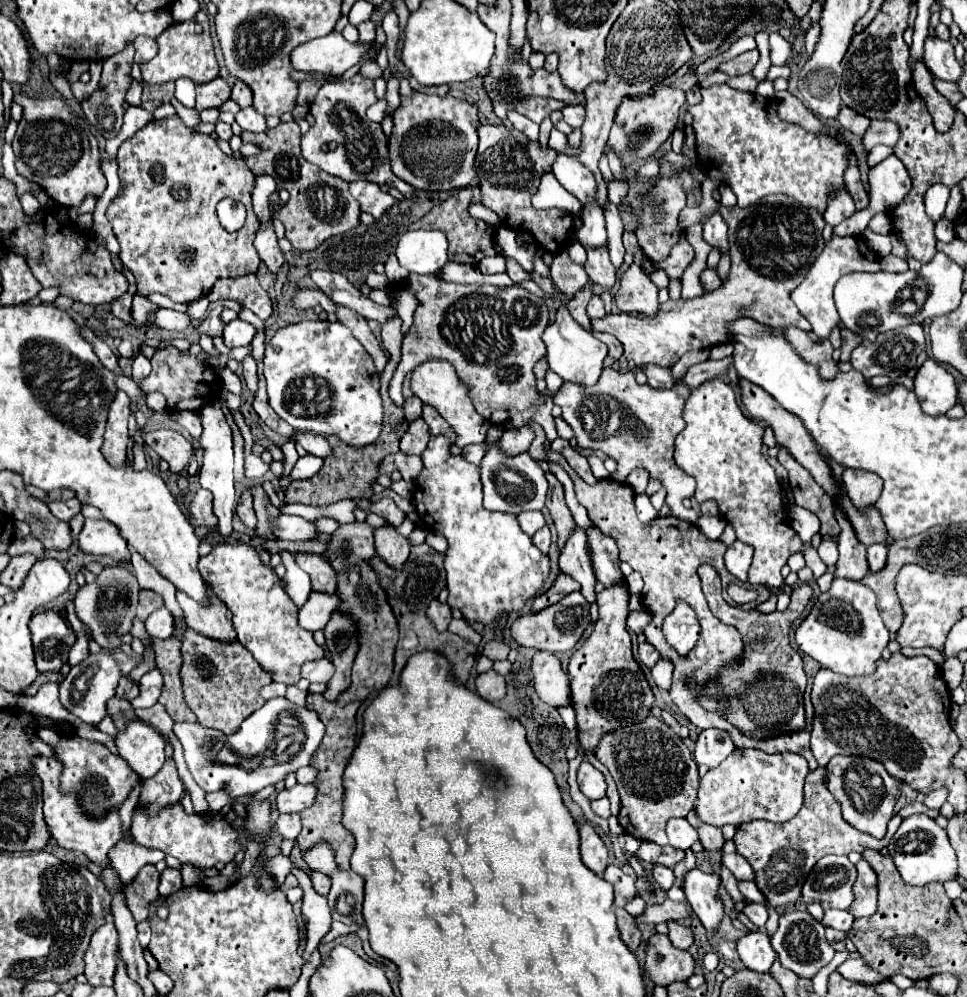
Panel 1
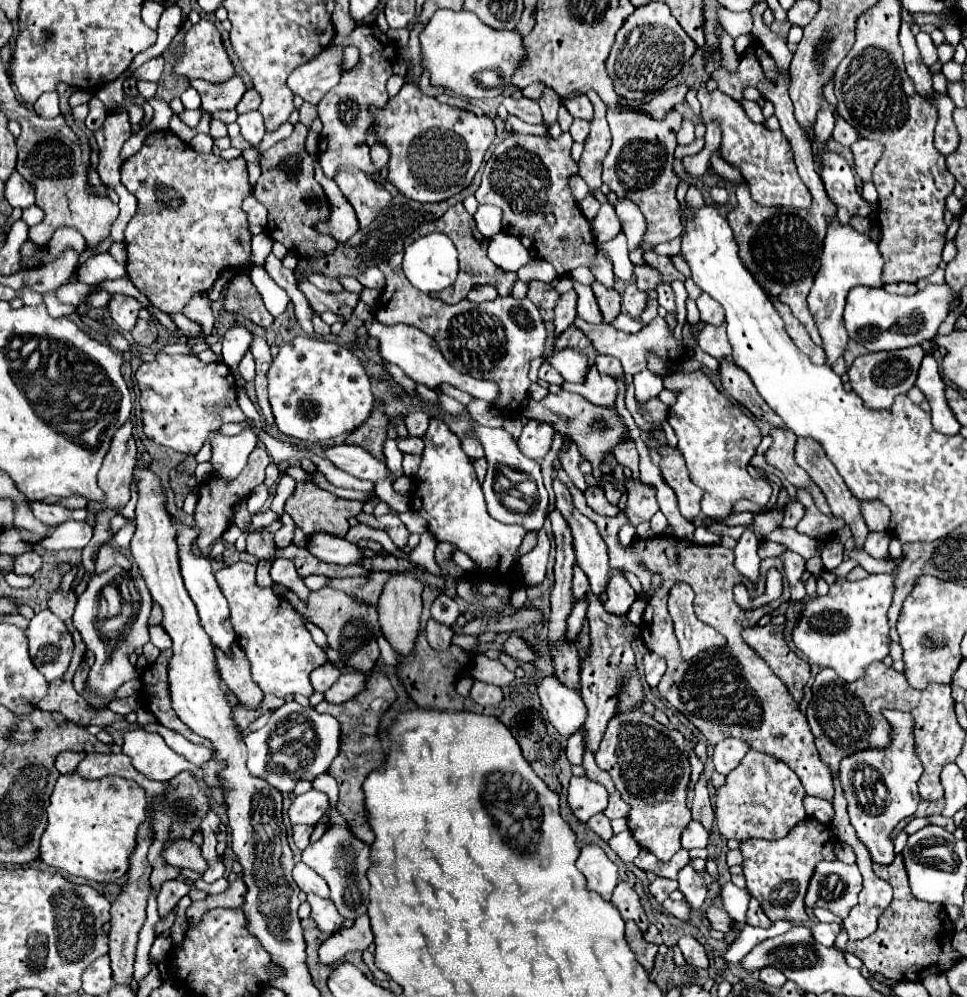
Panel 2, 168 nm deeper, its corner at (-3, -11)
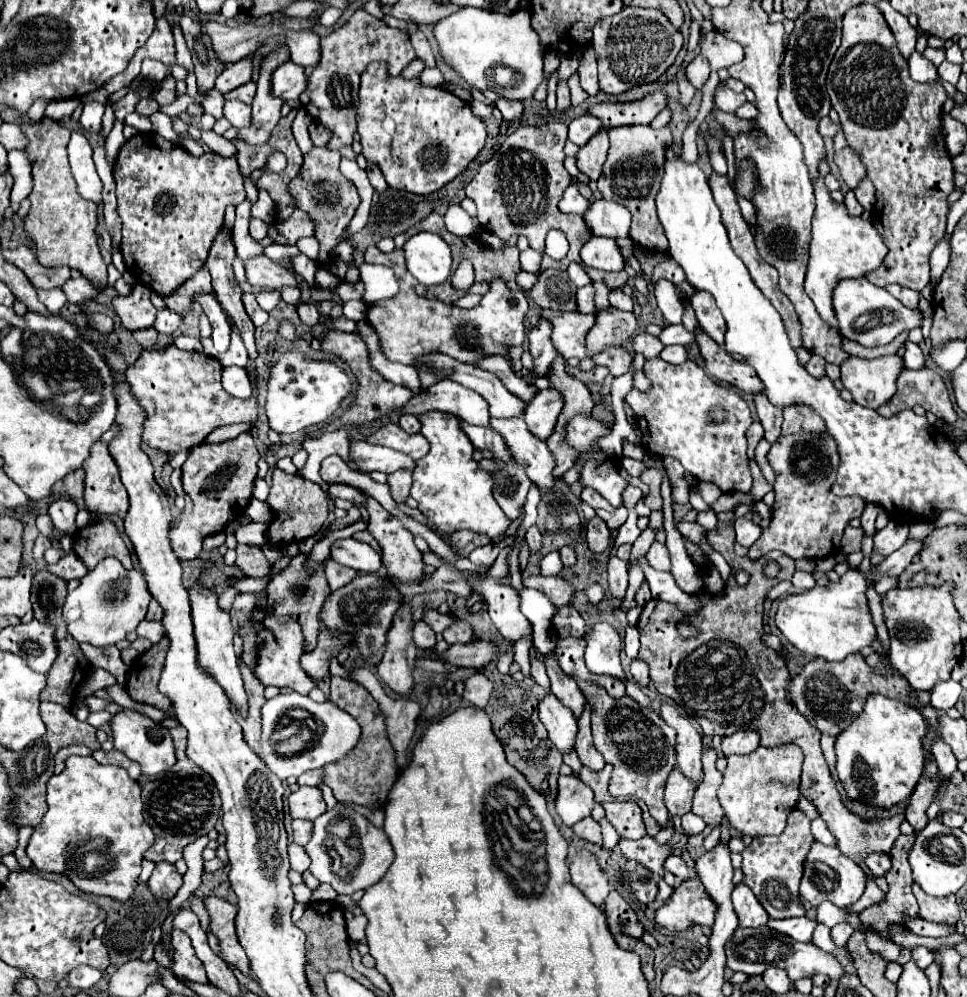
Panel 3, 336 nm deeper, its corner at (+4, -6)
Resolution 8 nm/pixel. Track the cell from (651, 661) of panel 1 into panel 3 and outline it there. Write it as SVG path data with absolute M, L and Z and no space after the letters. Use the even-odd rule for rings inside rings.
M632 661L632 667L630 667L630 673L634 677L634 681L640 685L640 687L648 687L650 685L650 675L648 675L648 665L644 661Z

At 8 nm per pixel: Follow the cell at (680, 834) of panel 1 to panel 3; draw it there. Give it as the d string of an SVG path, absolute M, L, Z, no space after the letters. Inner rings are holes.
M686 813L686 815L682 815L682 827L688 835L696 835L706 827L706 823L702 817L698 817L694 813Z

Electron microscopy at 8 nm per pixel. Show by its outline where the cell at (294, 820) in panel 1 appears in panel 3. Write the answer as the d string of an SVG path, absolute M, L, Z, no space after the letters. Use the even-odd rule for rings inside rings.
M294 819L292 821L292 837L298 845L306 845L312 837L312 823L304 819Z

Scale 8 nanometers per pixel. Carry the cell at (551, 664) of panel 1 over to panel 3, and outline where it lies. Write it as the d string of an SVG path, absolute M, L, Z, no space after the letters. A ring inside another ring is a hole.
M546 695L538 705L538 717L544 723L548 739L556 745L556 749L560 753L570 753L574 749L574 739L578 733L578 721L572 711L568 711L568 707L562 703L556 703L554 695Z

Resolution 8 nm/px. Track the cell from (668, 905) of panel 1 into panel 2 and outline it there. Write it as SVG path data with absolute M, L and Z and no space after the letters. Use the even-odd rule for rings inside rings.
M667 898L662 905L669 914L673 914L679 920L685 920L687 922L691 918L691 908L687 906L685 900L674 901L671 898Z

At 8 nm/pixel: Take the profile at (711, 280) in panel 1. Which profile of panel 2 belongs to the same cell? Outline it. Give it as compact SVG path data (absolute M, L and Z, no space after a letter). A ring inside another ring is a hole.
M701 294L697 298L697 308L701 312L701 320L707 324L721 324L723 322L723 308L717 300L713 300L709 294Z

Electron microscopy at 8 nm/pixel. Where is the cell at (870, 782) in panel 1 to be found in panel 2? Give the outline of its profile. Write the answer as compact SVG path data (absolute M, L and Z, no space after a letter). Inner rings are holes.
M887 710L889 724L893 726L893 742L885 750L863 750L841 760L839 780L847 798L847 812L859 840L869 848L873 862L891 864L893 840L889 838L893 828L907 816L913 816L919 804L917 780L921 778L923 766L913 750L913 720L907 712Z

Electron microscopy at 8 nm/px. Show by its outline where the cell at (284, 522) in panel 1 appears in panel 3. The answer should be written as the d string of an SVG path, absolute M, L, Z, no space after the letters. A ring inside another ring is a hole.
M340 539L334 543L330 557L346 567L356 569L358 573L376 573L382 567L382 557L368 543L356 539Z

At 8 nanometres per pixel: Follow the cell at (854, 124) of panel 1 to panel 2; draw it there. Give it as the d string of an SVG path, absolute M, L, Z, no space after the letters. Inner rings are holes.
M841 116L837 118L837 124L835 124L835 132L833 132L833 138L843 144L843 146L853 146L857 140L859 140L859 132L847 122L843 120Z

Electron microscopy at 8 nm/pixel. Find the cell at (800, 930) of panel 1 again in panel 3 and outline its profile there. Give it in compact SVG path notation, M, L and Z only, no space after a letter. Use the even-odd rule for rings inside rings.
M738 927L724 947L726 947L726 967L748 975L762 975L770 965L788 971L788 977L792 981L802 977L812 977L816 973L824 973L830 979L840 979L840 975L844 973L840 963L830 953L818 949L814 943L798 943L794 939L788 939L788 935L776 933L768 927L756 927L756 929Z

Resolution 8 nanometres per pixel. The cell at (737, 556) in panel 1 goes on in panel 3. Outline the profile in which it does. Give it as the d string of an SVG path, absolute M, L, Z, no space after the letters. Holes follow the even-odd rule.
M740 517L740 519L736 519L736 541L740 543L740 545L744 545L744 547L750 547L758 537L760 537L760 533L762 533L762 529L758 527L758 525L754 525L750 519L746 519L746 517Z

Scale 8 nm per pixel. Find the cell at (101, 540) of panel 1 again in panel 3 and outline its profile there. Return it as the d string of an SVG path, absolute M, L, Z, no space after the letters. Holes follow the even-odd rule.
M60 497L60 499L52 501L48 507L48 515L60 531L74 531L76 529L76 525L74 525L76 513L78 513L78 507L70 497Z

